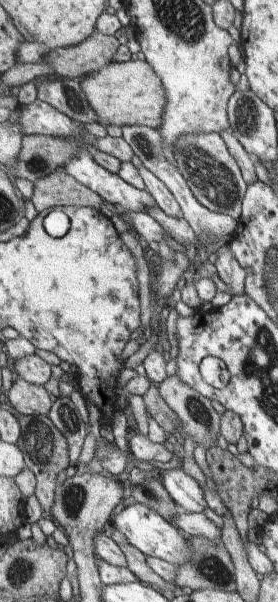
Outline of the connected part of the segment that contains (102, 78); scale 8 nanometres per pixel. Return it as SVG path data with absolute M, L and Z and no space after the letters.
M146 61L110 62L106 67L81 78L80 87L102 126L157 128L162 123L165 93L159 77Z

